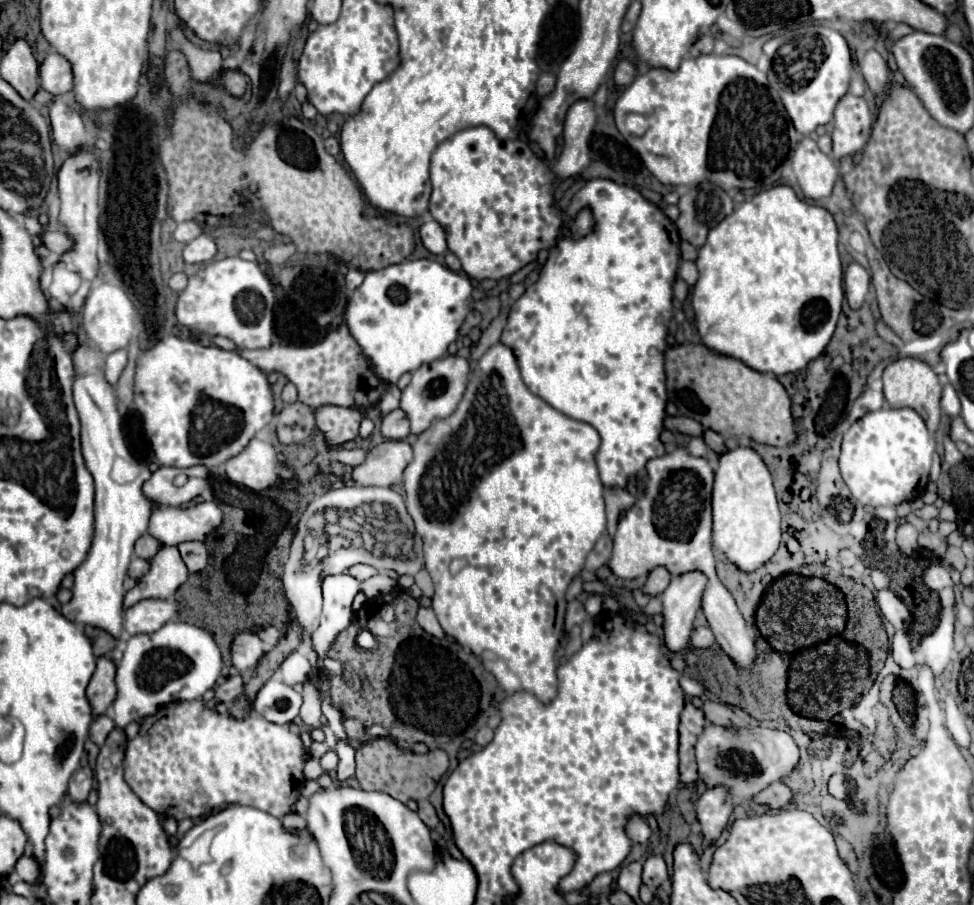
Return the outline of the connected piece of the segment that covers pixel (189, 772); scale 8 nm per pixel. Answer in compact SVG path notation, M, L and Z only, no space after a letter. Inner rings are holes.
M202 700L178 702L166 708L166 714L142 720L140 734L128 742L124 758L124 780L132 792L160 816L182 820L186 816L200 818L206 812L216 812L232 804L254 806L274 816L286 816L294 810L304 784L304 764L308 756L300 736L292 734L288 726L272 724L260 716L234 720L204 706Z

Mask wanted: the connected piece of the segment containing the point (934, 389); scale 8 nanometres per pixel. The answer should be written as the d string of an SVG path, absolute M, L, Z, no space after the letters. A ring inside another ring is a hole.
M900 358L896 362L892 362L890 366L886 366L884 370L884 396L886 396L886 402L892 406L892 408L912 408L916 410L930 432L936 432L938 430L938 424L940 424L940 396L942 396L942 386L938 382L938 376L934 374L934 370L922 362L922 360L916 360L916 358Z

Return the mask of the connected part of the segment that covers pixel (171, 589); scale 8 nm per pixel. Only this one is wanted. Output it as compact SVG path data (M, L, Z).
M160 548L156 556L150 558L150 570L138 578L136 586L126 592L124 606L132 606L140 600L160 598L168 600L184 582L188 580L188 568L182 562L178 548Z

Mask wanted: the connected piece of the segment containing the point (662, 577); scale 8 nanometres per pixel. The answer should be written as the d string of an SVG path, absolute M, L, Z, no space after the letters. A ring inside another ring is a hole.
M654 568L650 574L648 574L648 580L644 582L644 586L640 588L642 594L654 598L654 596L660 596L666 586L670 584L670 572L664 572L664 568Z

